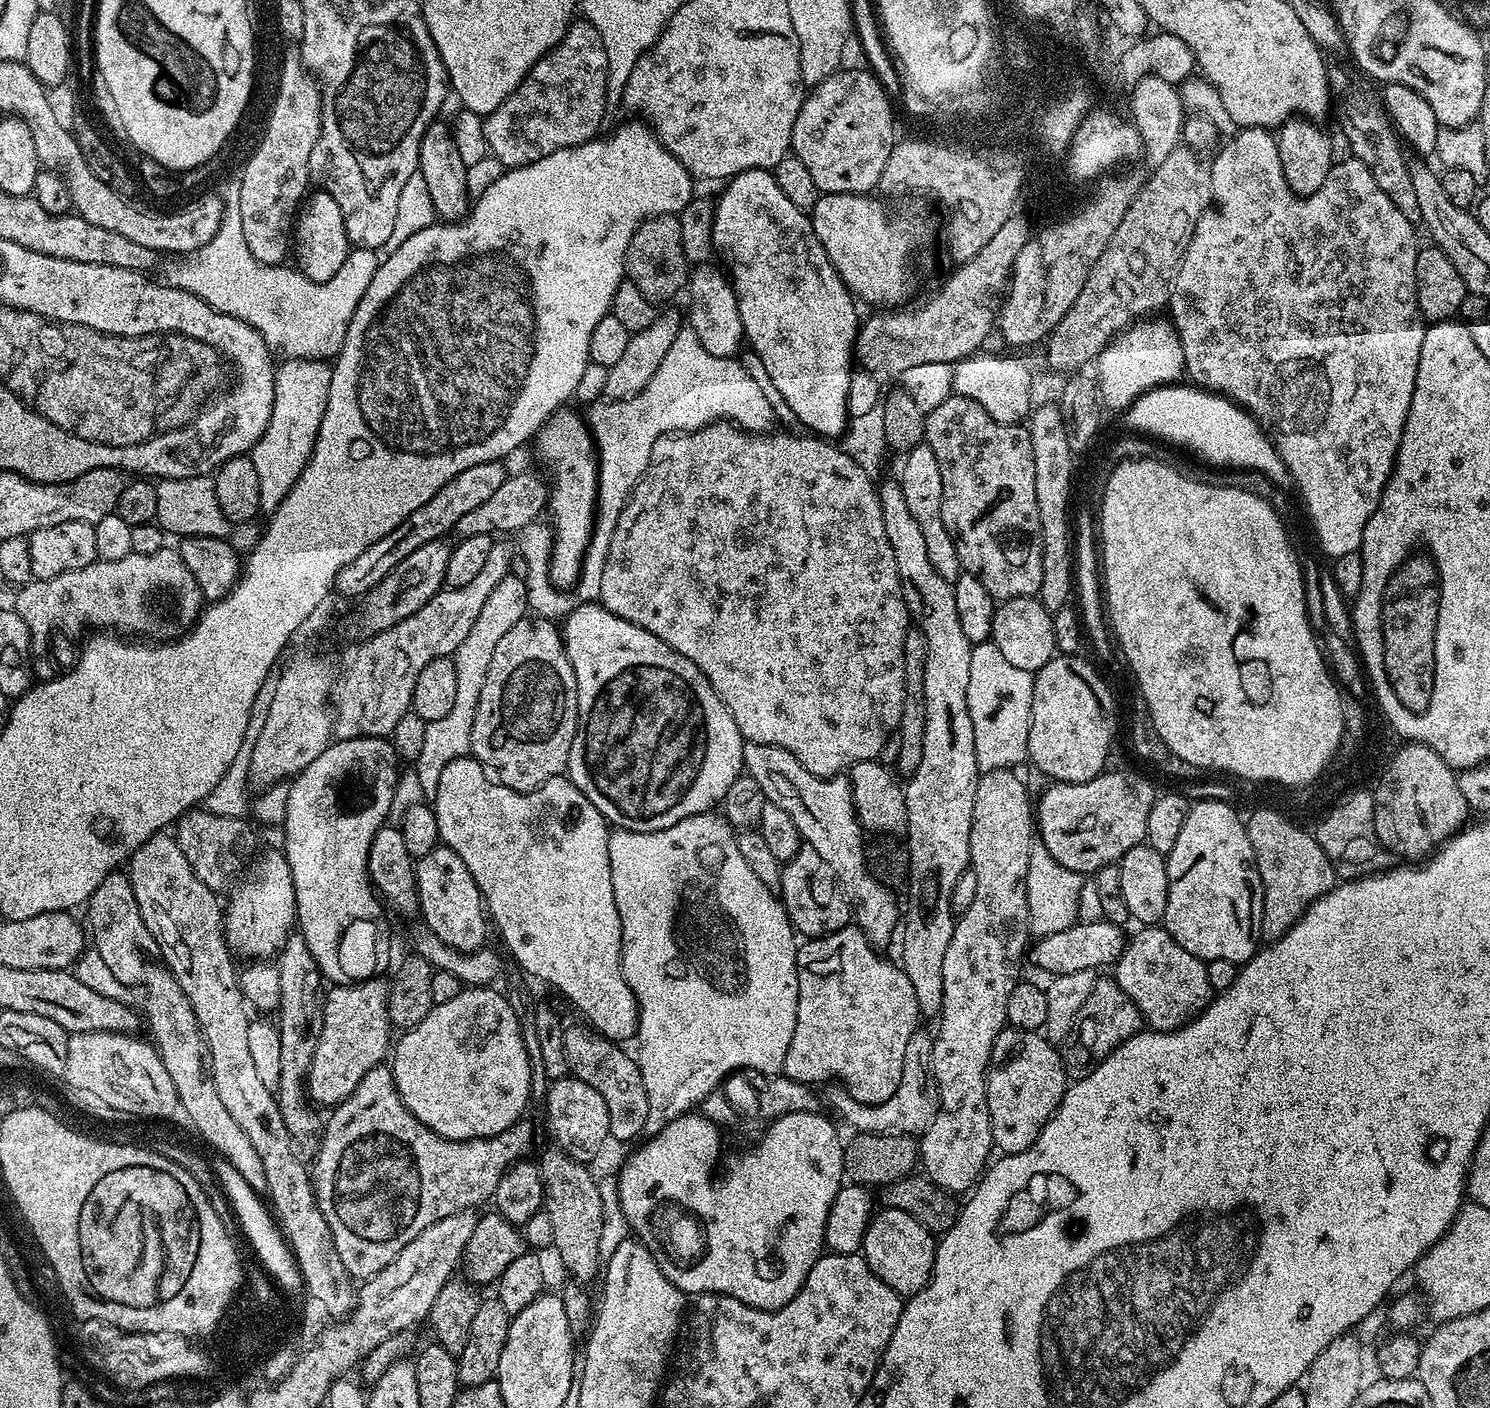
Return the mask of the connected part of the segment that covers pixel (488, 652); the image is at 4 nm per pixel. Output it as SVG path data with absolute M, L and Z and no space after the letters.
M509 574L506 578L502 578L502 582L498 582L498 586L494 586L494 590L490 590L490 596L486 598L486 606L482 606L474 626L470 626L470 634L462 638L462 646L458 646L458 650L454 653L458 676L454 707L451 708L450 714L446 714L446 718L428 721L426 739L422 741L422 754L418 754L414 762L414 771L418 774L418 782L422 782L425 797L435 797L438 790L438 778L442 778L442 770L446 770L446 762L454 762L454 758L471 753L470 730L474 726L474 710L478 706L478 694L482 694L482 682L486 682L486 670L490 666L490 658L494 658L494 646L498 646L502 634L506 634L506 630L510 630L514 622L523 620L528 611L527 588L523 579L519 575L516 577L516 574Z

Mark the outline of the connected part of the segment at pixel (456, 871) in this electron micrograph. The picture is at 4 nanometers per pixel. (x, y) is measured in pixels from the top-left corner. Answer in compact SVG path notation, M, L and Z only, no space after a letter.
M437 846L430 854L419 857L415 865L416 893L420 899L418 912L424 915L423 927L459 952L476 952L485 947L490 924L486 919L484 898L474 882L474 874L466 870L466 862L447 846Z

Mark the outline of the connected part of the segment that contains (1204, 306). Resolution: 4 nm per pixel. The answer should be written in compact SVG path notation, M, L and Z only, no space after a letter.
M1240 128L1229 140L1232 140L1229 144L1219 145L1215 153L1217 156L1210 160L1212 202L1202 214L1182 254L1180 265L1172 275L1172 284L1168 287L1166 308L1172 311L1170 323L1182 342L1186 376L1192 379L1189 381L1193 385L1239 404L1268 435L1268 440L1276 447L1282 462L1288 467L1291 483L1294 488L1296 484L1308 507L1316 540L1328 558L1359 552L1366 522L1374 514L1396 464L1406 414L1410 410L1410 398L1414 392L1418 354L1422 354L1426 324L1416 305L1418 243L1416 232L1412 229L1414 224L1406 218L1406 214L1402 214L1398 206L1394 206L1394 202L1390 202L1390 198L1386 198L1386 194L1382 194L1382 190L1378 190L1374 174L1370 174L1362 162L1345 158L1341 164L1340 161L1333 163L1326 182L1322 182L1319 190L1309 196L1296 196L1282 174L1276 137L1269 129Z

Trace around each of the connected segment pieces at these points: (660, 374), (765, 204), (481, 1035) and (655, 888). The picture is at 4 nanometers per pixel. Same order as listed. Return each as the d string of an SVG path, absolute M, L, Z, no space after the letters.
M690 326L681 327L678 338L670 346L666 358L662 358L662 366L654 370L654 378L646 382L646 386L629 400L608 400L596 402L587 409L586 423L592 429L598 467L596 470L596 518L592 526L592 540L584 554L584 565L580 567L580 578L570 588L557 591L554 596L555 607L571 610L580 604L590 604L599 601L602 586L602 570L606 568L610 538L614 538L614 526L618 526L618 518L626 506L628 496L636 489L636 483L643 478L650 462L650 454L654 442L658 438L678 432L697 432L708 424L728 422L735 424L746 432L764 434L769 431L771 424L777 423L774 410L769 401L761 393L757 384L743 369L739 359L730 356L710 354L702 342L698 342L698 334Z
M751 168L739 172L723 188L724 193L714 200L712 246L718 256L732 264L730 279L747 347L762 358L775 389L786 398L797 421L804 423L809 433L820 438L843 437L850 419L846 390L850 388L854 371L857 301L834 270L822 242L818 242L809 213L798 210L798 206L778 190L778 182L769 169Z
M468 986L458 993L456 997L450 998L450 1002L433 1004L426 1014L426 1018L422 1018L422 1022L418 1022L413 1028L399 1033L400 1041L397 1044L395 1041L394 1047L390 1052L392 1077L396 1083L398 1094L406 1106L406 1110L410 1110L410 1114L414 1114L414 1118L418 1118L418 1122L425 1124L434 1134L438 1134L447 1140L487 1140L490 1136L502 1134L510 1125L517 1123L523 1117L520 1115L523 1114L524 1107L530 1104L531 1070L526 1048L522 1042L522 1030L518 1030L518 1018L512 1009L511 999L507 995L503 996L502 993L495 992L496 990L492 986L486 988Z
M703 812L690 818L682 818L682 822L674 826L666 826L666 830L613 831L608 838L608 849L610 850L610 878L614 882L614 902L618 906L618 918L622 922L620 965L622 974L630 990L636 995L640 1007L638 1063L642 1074L642 1086L646 1086L646 1098L651 1104L651 1109L660 1109L665 1115L691 1113L710 1093L717 1091L729 1076L746 1068L761 1072L768 1077L783 1073L786 1050L790 1050L790 1038L794 1038L794 1022L798 1010L798 974L796 973L798 933L788 919L783 901L774 895L773 889L767 888L759 880L754 870L750 870L746 858L742 858L732 825L724 819L723 815Z

